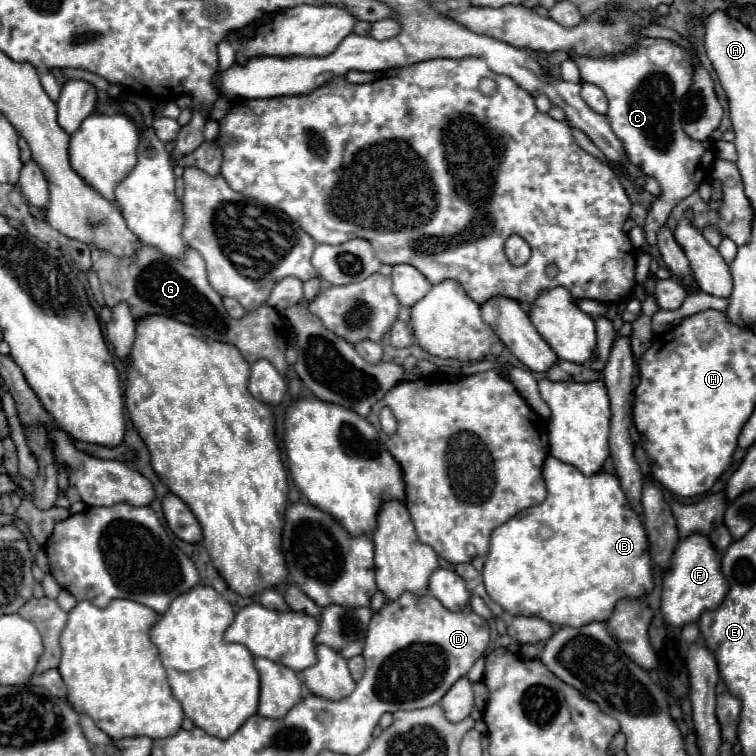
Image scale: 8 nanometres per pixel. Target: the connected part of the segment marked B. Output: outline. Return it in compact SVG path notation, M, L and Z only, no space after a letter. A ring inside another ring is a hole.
M548 468L542 469L542 477L544 477L546 487L548 487L548 497L540 505L534 505L534 507L514 515L504 525L496 527L494 533L492 533L490 551L488 551L484 569L482 569L484 587L486 587L488 597L492 601L496 601L510 615L534 615L534 617L546 619L548 623L568 625L568 627L582 627L582 625L592 623L592 621L608 621L608 617L612 615L612 609L618 603L618 599L646 597L652 591L654 581L652 581L652 565L650 565L650 555L648 555L648 537L646 537L646 531L644 531L644 525L642 525L640 517L632 509L599 509L593 506L578 492L563 484Z

